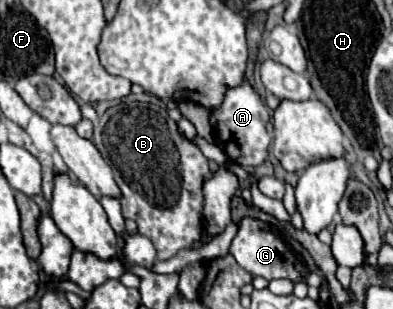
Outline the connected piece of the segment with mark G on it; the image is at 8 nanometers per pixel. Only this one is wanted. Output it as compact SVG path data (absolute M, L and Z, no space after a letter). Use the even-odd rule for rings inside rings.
M244 218L238 226L238 234L232 240L230 246L230 254L238 260L238 264L242 268L246 268L252 276L264 276L266 280L274 280L274 278L290 278L294 282L304 280L304 274L308 272L308 268L302 264L302 260L290 250L290 246L284 242L284 238L270 226L264 222L258 222L254 218Z

